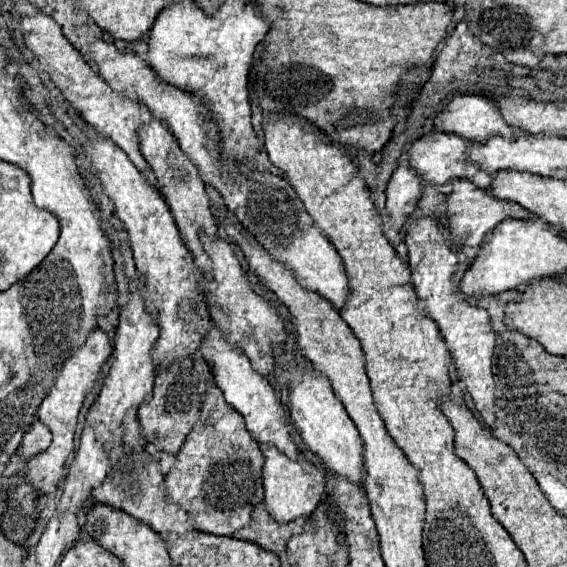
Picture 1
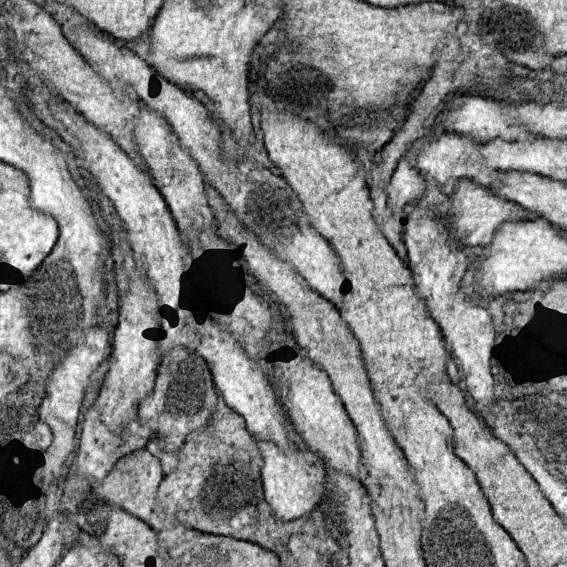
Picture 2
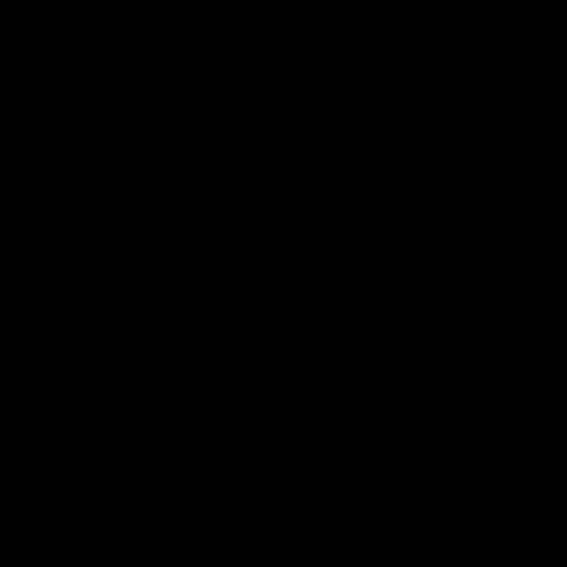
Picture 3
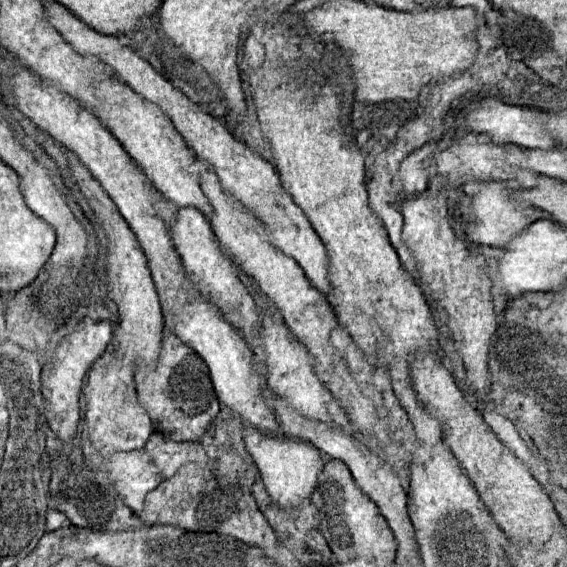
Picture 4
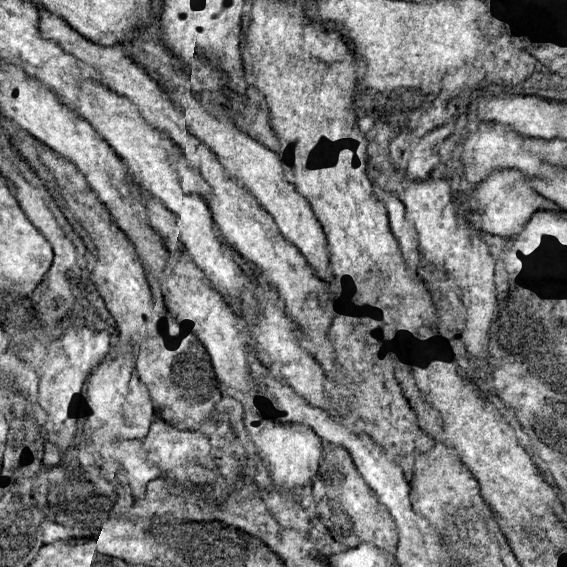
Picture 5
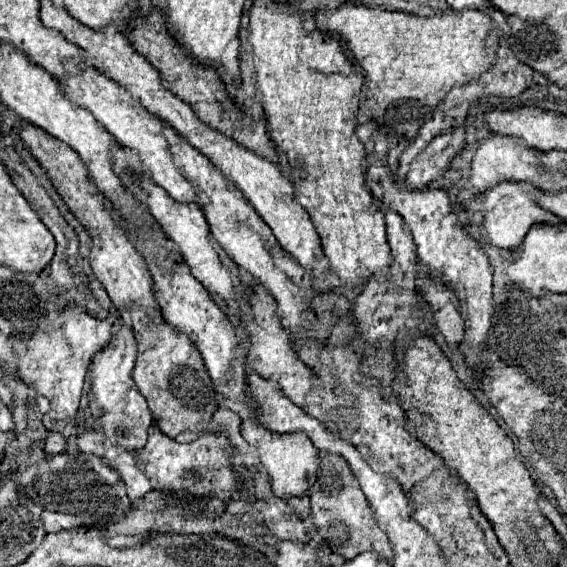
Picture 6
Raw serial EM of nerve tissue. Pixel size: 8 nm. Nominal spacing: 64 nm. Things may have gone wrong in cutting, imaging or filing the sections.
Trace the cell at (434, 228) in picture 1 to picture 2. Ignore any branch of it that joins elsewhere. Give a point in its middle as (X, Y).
(438, 268)

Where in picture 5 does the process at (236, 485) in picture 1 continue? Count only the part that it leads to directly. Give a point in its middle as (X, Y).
(192, 493)

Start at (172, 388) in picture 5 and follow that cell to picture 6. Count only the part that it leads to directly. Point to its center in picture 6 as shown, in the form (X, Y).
(171, 374)

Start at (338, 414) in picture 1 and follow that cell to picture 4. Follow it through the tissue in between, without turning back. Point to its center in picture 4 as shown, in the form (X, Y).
(292, 376)

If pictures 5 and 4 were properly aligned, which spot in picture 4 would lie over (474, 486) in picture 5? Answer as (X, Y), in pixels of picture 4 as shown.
(472, 497)

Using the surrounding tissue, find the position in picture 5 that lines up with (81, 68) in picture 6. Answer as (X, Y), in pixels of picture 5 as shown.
(79, 79)

